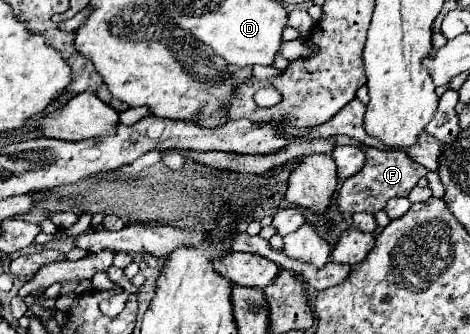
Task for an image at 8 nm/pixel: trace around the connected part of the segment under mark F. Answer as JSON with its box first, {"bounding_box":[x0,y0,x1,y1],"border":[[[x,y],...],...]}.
{"bounding_box":[339,146,427,215],"border":[[[361,146],[367,160],[364,167],[355,175],[349,177],[339,189],[339,212],[349,213],[353,215],[358,212],[371,213],[379,212],[385,208],[389,198],[395,196],[407,196],[411,192],[411,188],[417,186],[417,180],[421,176],[427,174],[427,168],[423,168],[421,164],[415,164],[415,160],[411,160],[411,156],[403,150],[395,152],[395,150],[379,150],[379,148],[371,148],[371,146]]]}

